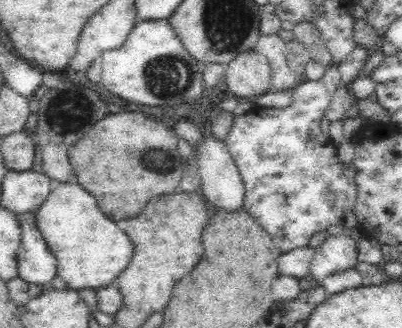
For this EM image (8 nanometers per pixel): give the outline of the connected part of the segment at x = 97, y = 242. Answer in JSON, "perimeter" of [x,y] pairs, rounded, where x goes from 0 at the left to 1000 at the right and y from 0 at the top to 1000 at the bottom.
{"perimeter":[[[187,552],[132,561],[132,573],[117,595],[117,607],[97,628],[90,689],[117,741],[117,756],[139,787],[139,823],[147,845],[167,866],[167,878],[182,884],[249,881],[286,863],[296,832],[316,814],[321,790],[333,777],[326,729],[291,698],[291,686],[266,668],[246,631],[241,613]]]}

